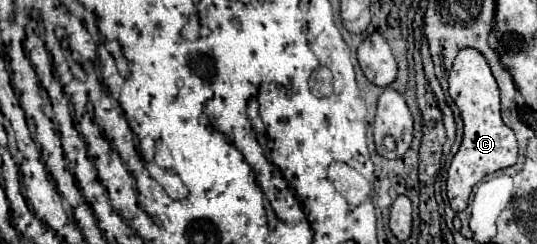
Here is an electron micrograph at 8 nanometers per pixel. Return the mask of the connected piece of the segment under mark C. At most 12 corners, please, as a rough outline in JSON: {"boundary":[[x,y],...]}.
{"boundary":[[461,49],[449,93],[465,123],[447,197],[463,211],[489,173],[515,165],[499,87],[477,49]]}

